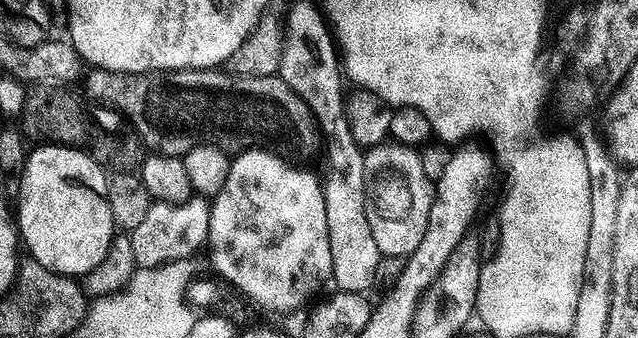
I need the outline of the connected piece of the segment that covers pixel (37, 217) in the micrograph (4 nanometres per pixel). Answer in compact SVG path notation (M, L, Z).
M39 145L27 154L17 196L17 232L30 260L54 273L76 279L93 271L117 235L107 198L108 174L79 149Z

